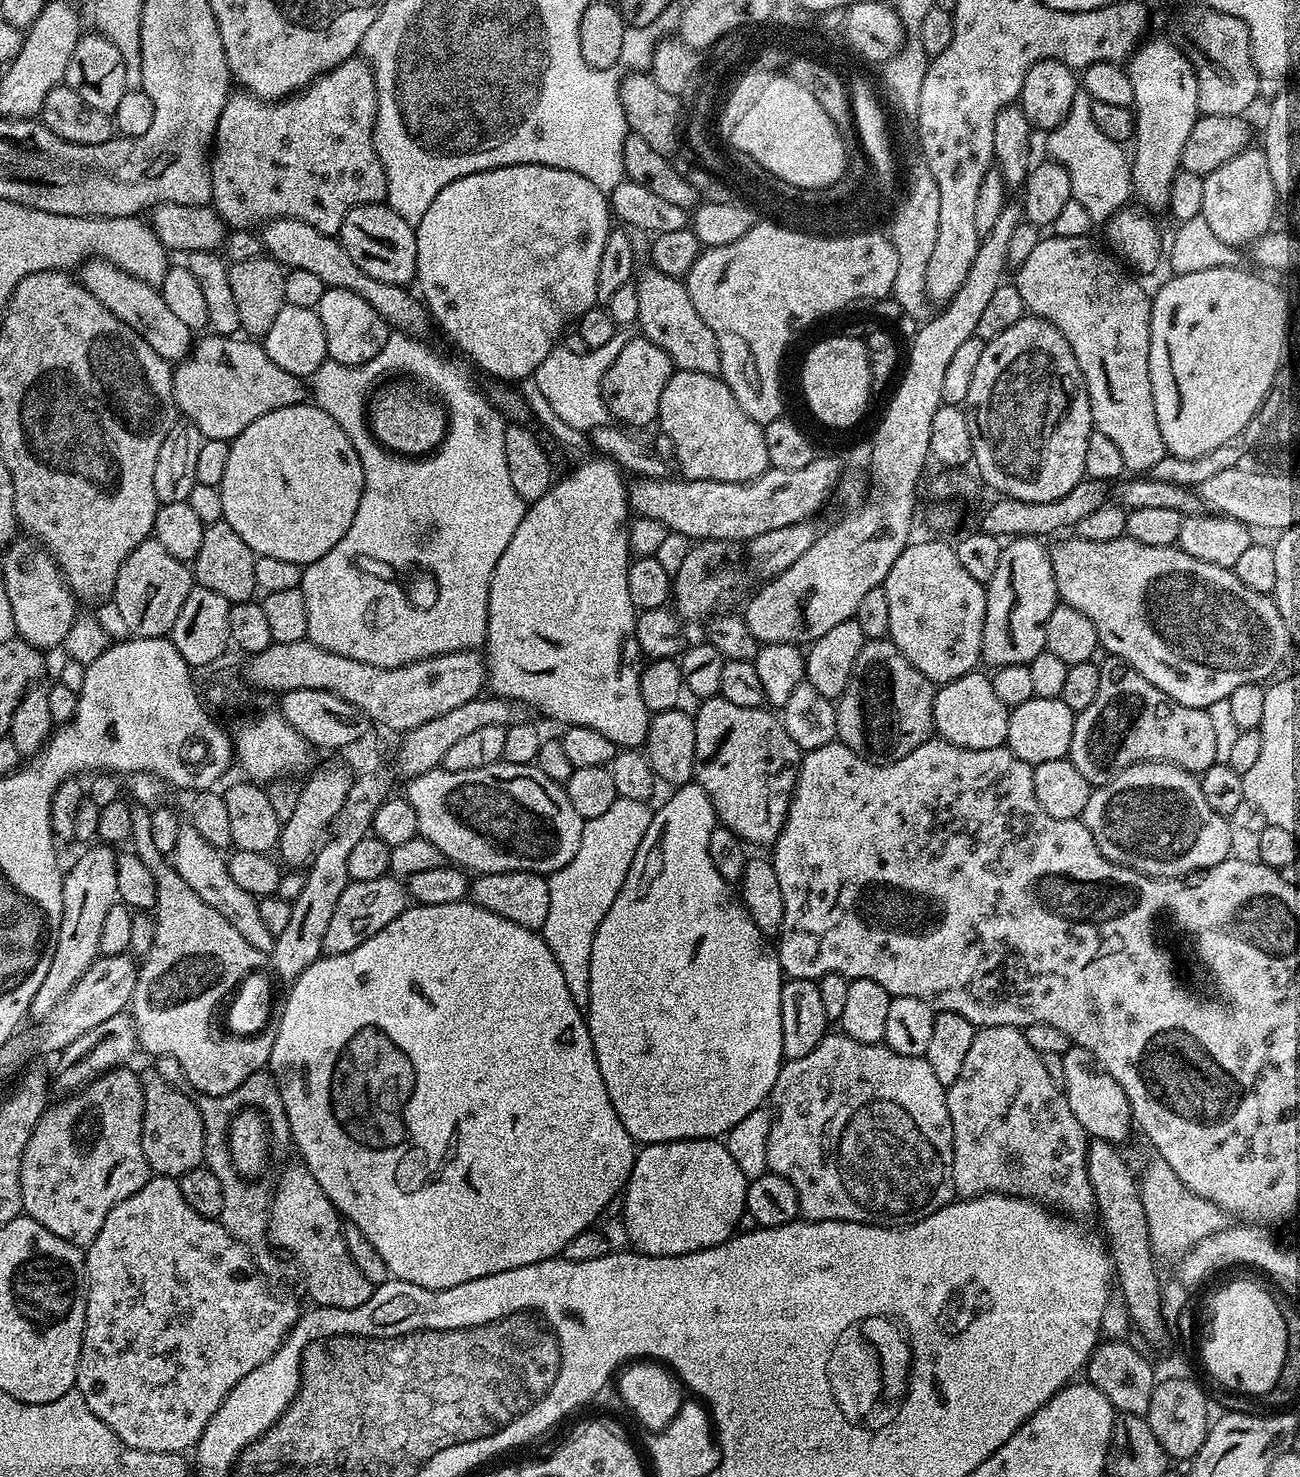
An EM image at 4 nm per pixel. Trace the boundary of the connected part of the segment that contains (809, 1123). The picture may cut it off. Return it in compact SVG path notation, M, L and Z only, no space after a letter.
M826 1034L810 1054L802 1058L785 1060L780 1065L780 1073L772 1087L770 1108L772 1125L768 1139L768 1171L786 1178L790 1186L798 1194L800 1216L810 1220L841 1220L842 1222L858 1222L859 1224L879 1224L881 1226L907 1226L916 1224L922 1218L934 1214L940 1208L953 1203L952 1187L952 1123L950 1110L946 1106L948 1093L946 1086L938 1082L934 1070L930 1070L930 1062L924 1056L907 1056L890 1050L888 1045L867 1044L843 1034Z

